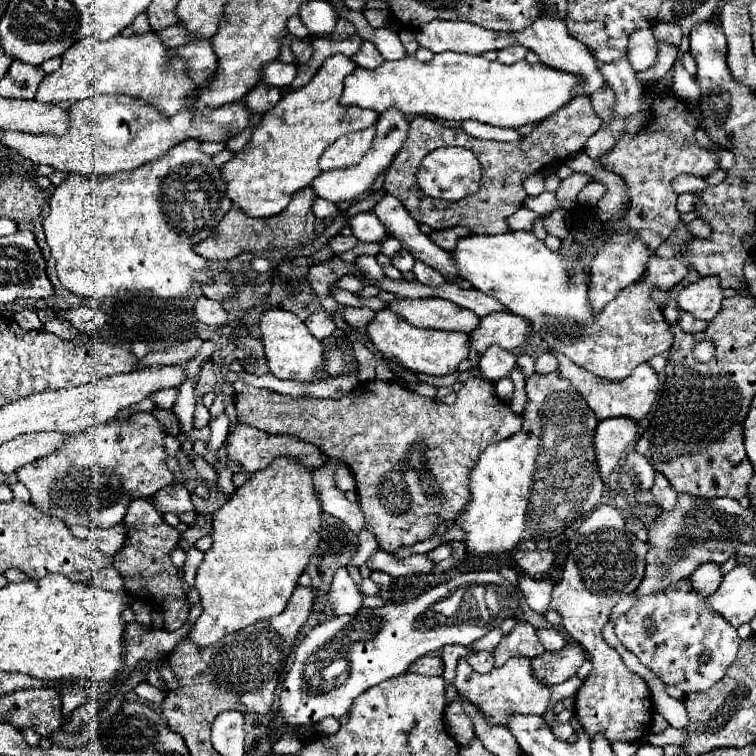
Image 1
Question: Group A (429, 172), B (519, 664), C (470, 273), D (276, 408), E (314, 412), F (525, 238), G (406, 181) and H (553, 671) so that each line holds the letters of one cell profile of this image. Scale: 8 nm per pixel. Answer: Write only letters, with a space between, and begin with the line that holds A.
A
B
C F
D E
G
H

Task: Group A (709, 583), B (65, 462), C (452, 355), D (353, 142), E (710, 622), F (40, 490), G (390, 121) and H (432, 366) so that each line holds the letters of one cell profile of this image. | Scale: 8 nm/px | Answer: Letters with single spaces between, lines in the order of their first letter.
A
B F
C H
D
E
G

